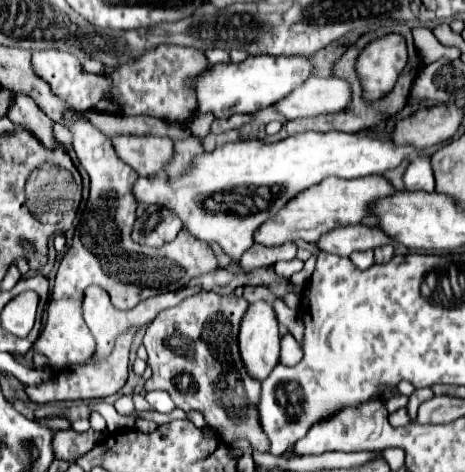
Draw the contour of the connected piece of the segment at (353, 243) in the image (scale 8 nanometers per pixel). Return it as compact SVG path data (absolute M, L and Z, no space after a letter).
M360 224L360 226L340 226L338 230L330 230L330 234L324 234L320 240L318 240L318 248L324 250L324 252L330 252L330 254L338 254L338 256L350 256L352 252L356 250L374 250L376 246L382 246L382 244L390 244L392 240L378 228L374 226L368 226L368 224Z

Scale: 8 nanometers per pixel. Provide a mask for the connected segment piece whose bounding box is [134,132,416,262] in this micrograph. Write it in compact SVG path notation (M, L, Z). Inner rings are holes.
M302 132L272 144L258 138L238 140L194 156L190 170L182 178L166 178L164 182L158 176L138 178L134 196L140 204L170 208L194 238L220 244L222 252L232 262L238 262L252 246L254 230L278 214L298 192L328 176L360 178L382 174L414 152L412 146L396 146L392 140L380 140L370 132Z

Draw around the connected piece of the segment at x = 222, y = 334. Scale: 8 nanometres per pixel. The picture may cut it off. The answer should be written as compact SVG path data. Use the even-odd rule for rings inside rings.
M202 292L182 300L176 308L160 312L144 334L144 348L152 368L152 376L146 380L144 388L146 392L168 392L174 404L186 412L202 412L206 424L216 428L218 436L228 446L246 438L254 450L268 452L270 440L262 434L258 422L260 382L248 376L238 352L238 328L246 308L248 302L244 298ZM182 338L190 342L192 356L182 356L178 346Z

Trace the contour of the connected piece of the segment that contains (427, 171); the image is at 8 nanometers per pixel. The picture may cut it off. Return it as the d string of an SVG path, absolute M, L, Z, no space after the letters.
M414 156L404 174L406 190L424 190L434 192L434 174L428 156Z

